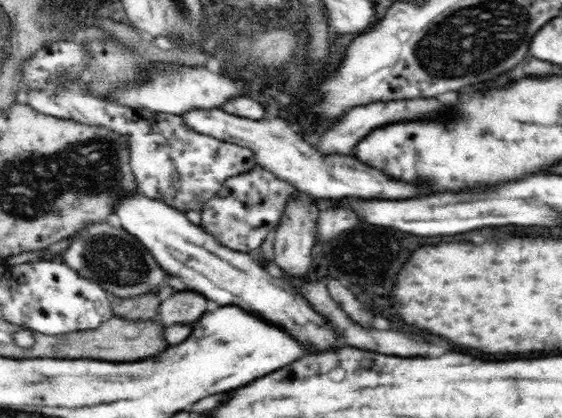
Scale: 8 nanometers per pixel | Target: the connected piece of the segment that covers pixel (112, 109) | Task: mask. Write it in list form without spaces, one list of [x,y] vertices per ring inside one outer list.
[[[52,41],[24,63],[22,83],[28,87],[28,91],[26,95],[18,95],[18,101],[34,107],[40,113],[64,119],[68,117],[84,125],[102,125],[120,135],[126,135],[130,139],[130,169],[136,177],[138,191],[146,197],[163,201],[182,213],[190,209],[201,213],[203,203],[215,196],[228,178],[246,173],[256,165],[254,152],[248,146],[193,131],[185,125],[180,115],[128,109],[118,103],[112,105],[88,95],[80,83],[66,83],[64,87],[58,87],[56,81],[50,81],[60,69],[80,73],[86,63],[88,55],[80,49],[78,43]]]

